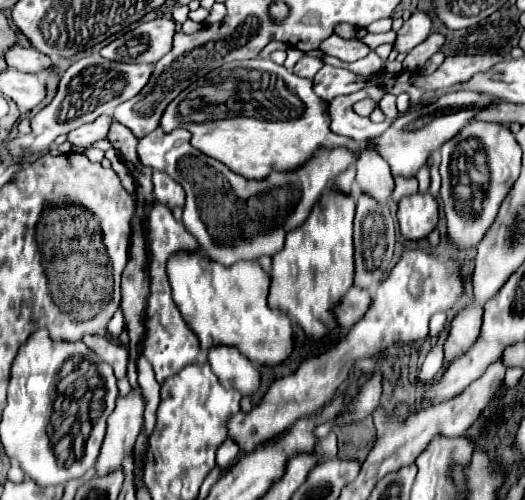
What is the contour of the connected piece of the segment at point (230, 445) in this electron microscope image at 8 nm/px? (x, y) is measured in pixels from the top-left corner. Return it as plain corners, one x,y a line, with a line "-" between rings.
225,439
225,441
221,443
221,447
217,449
217,465
225,471
225,469
237,459
237,455
239,455
239,447
237,447
233,441

